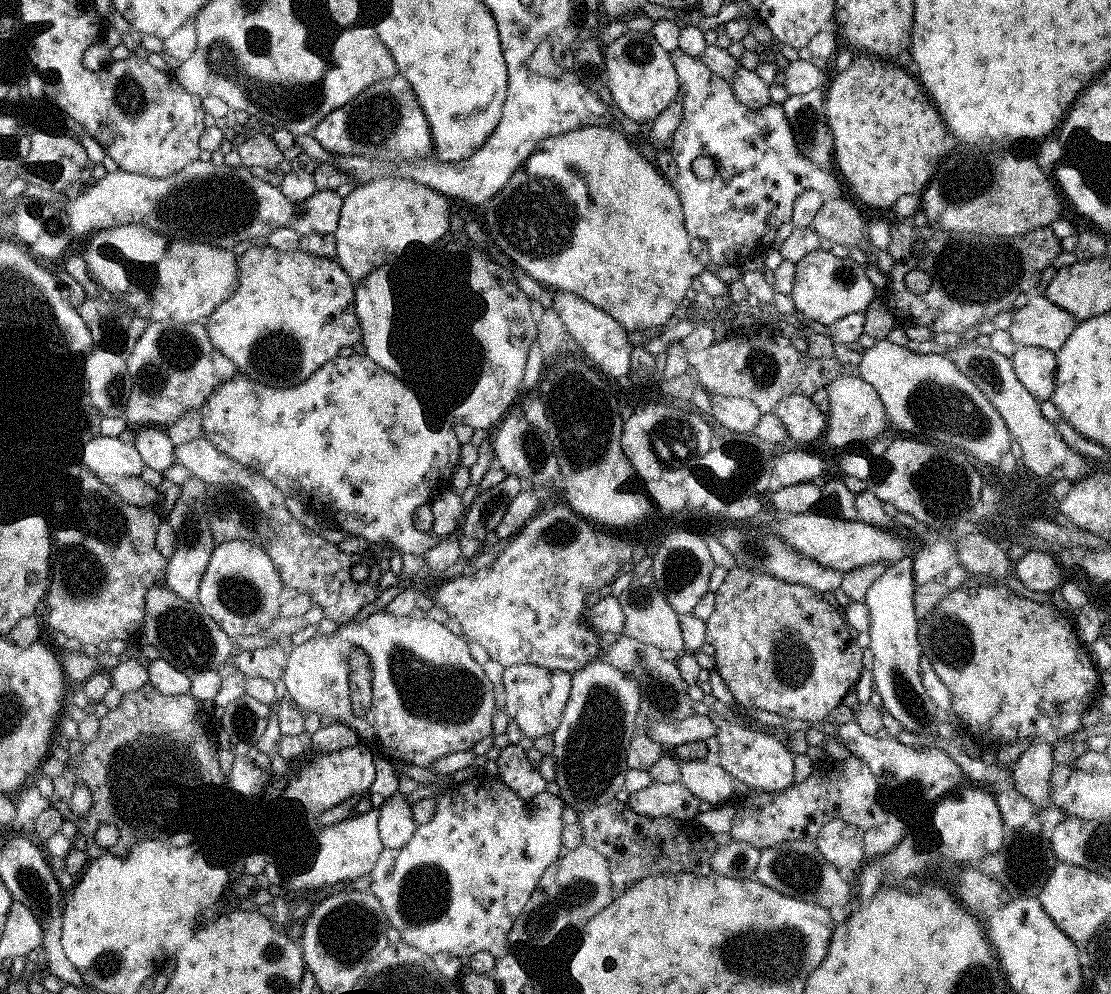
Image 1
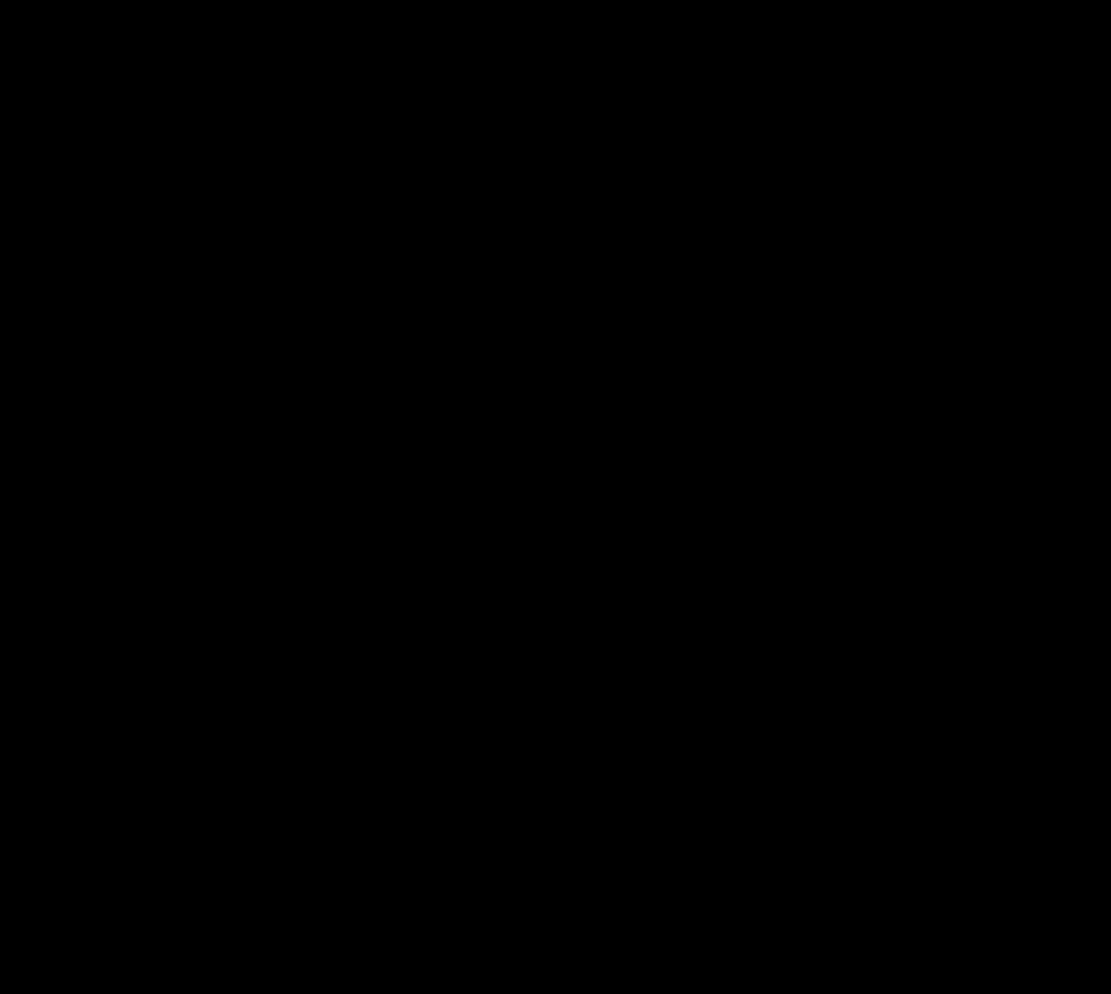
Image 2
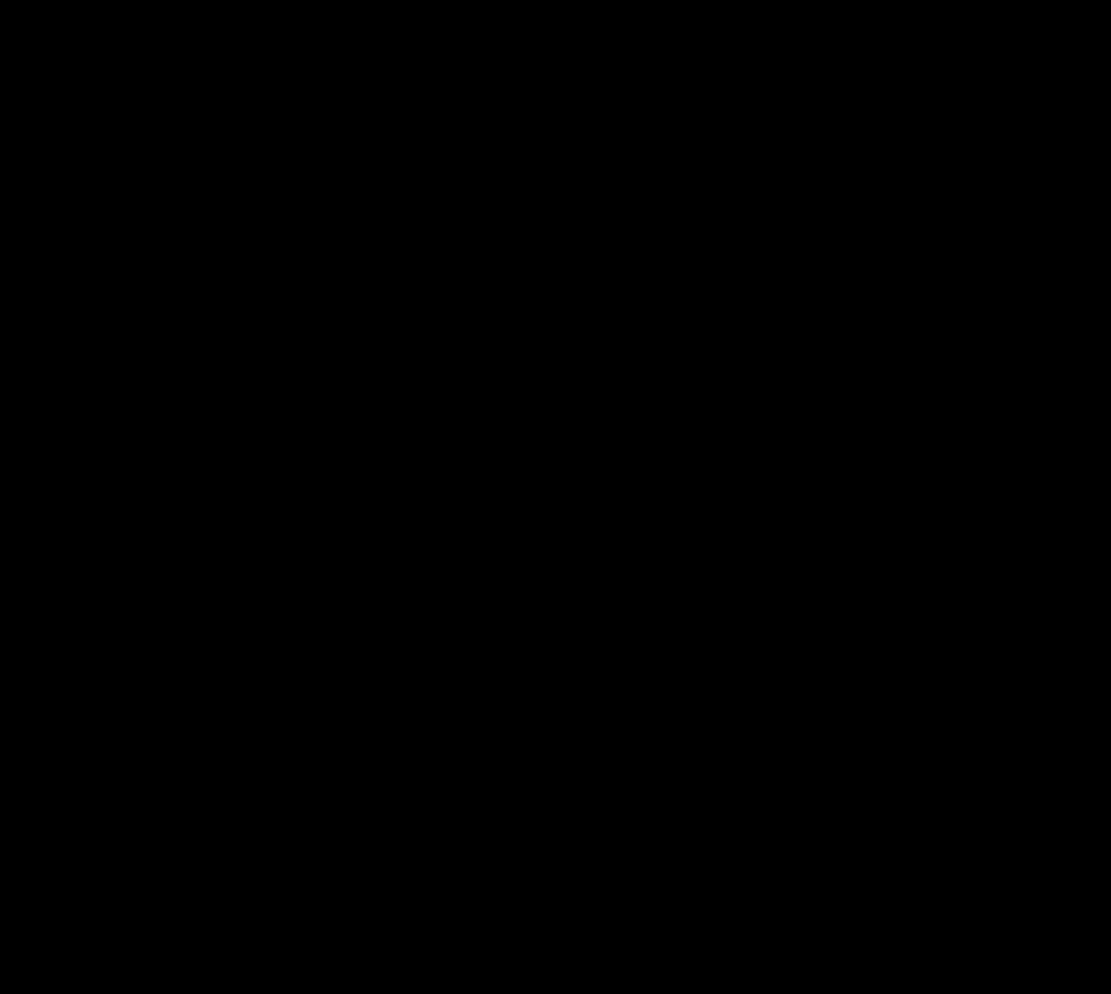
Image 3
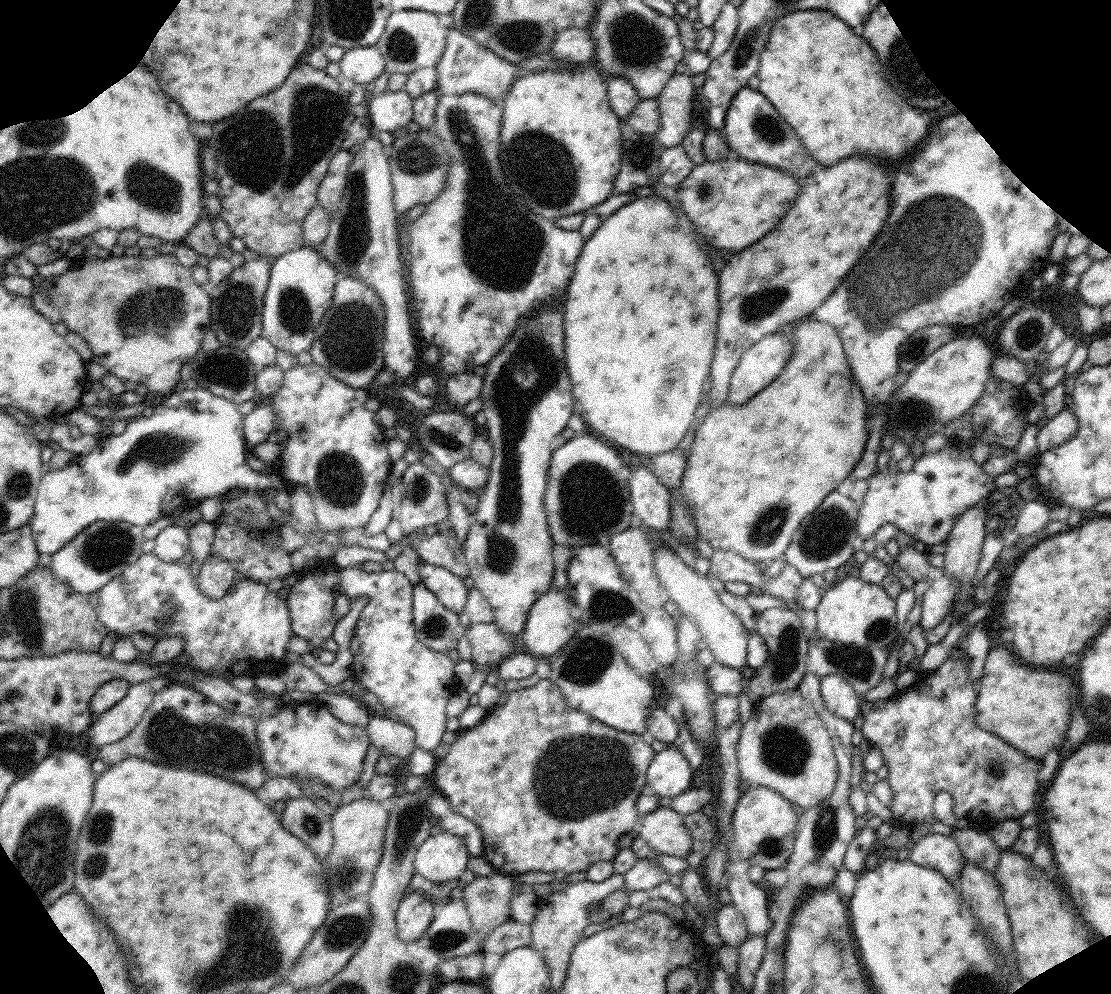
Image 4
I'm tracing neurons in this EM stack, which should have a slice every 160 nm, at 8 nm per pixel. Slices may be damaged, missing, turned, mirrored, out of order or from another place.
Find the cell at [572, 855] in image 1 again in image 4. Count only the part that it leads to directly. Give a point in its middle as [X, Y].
[181, 728]

